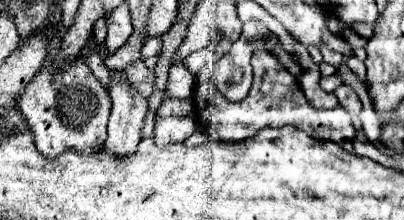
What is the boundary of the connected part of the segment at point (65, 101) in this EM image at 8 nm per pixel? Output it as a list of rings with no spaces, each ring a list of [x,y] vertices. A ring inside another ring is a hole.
[[[62,34],[52,36],[50,52],[42,72],[32,80],[32,84],[26,86],[24,94],[18,100],[18,108],[28,122],[28,128],[34,136],[34,144],[44,158],[56,158],[60,156],[60,152],[66,150],[94,152],[96,148],[102,148],[106,140],[106,124],[112,106],[106,88],[102,88],[100,82],[96,82],[94,74],[82,60],[72,62],[66,70],[58,74],[52,72],[50,64],[60,50],[60,42]]]

